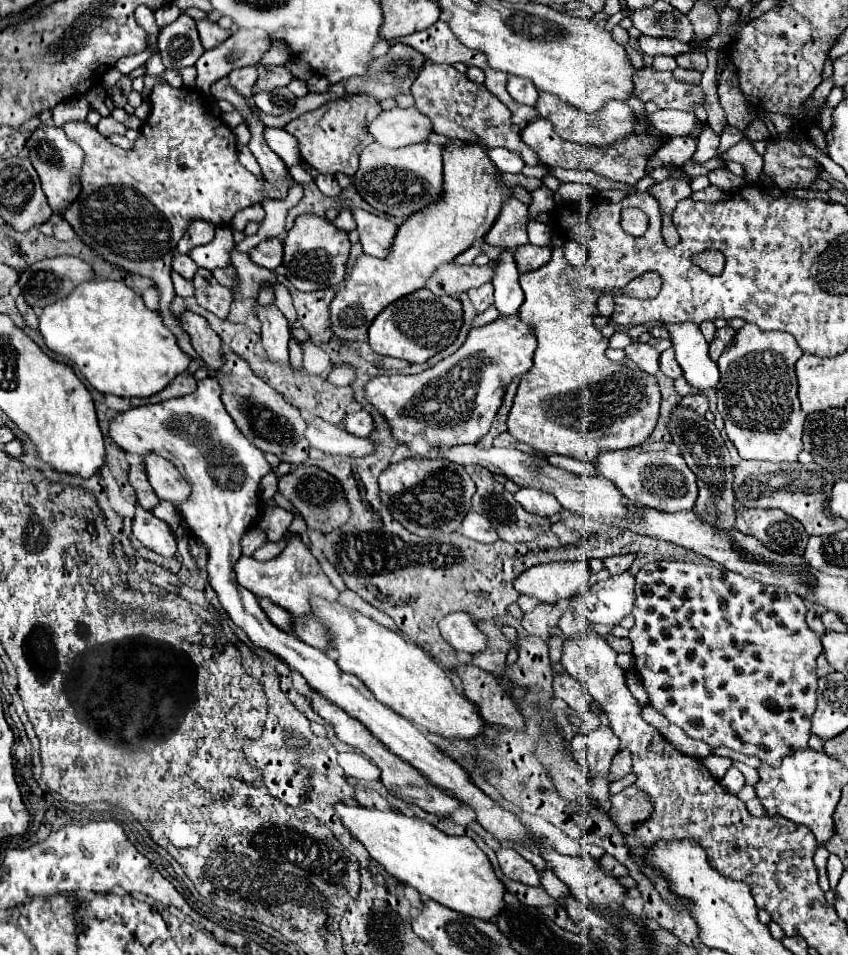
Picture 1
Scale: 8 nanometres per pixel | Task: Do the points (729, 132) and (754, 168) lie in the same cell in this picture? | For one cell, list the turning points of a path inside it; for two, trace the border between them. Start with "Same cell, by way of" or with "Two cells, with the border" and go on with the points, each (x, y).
Two cells, with the border (719, 157), (724, 151), (727, 151), (733, 144), (739, 143), (744, 135)

